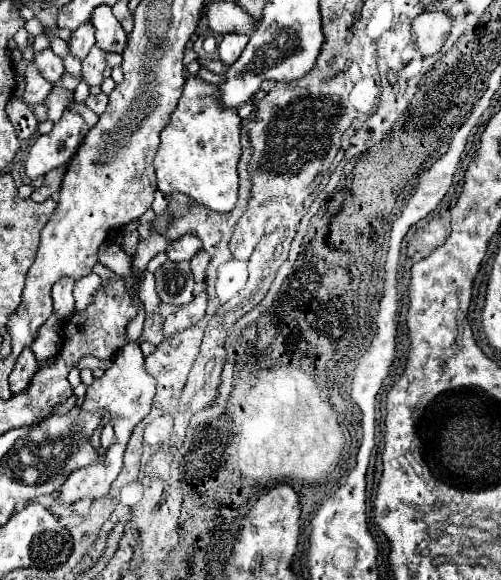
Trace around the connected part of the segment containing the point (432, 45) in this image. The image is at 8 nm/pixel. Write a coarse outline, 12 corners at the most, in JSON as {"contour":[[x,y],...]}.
{"contour":[[430,11],[412,21],[420,55],[436,55],[452,17]]}

